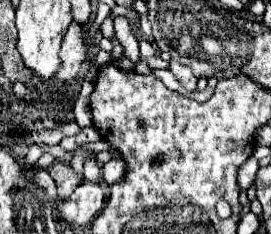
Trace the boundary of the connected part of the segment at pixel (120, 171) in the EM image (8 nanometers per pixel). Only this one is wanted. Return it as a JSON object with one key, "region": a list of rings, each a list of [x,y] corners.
{"region":[[[113,158],[107,164],[103,164],[103,180],[109,186],[117,184],[119,180],[123,180],[125,172],[127,172],[127,162],[123,158]]]}

